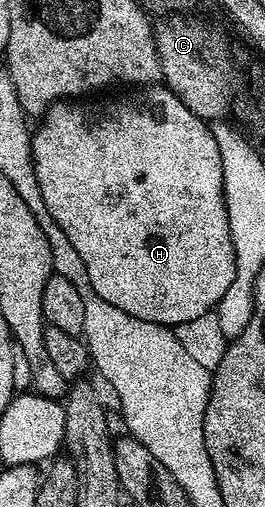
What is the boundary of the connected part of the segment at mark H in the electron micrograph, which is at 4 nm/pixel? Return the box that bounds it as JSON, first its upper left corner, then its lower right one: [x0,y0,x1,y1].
[32,87,236,327]

